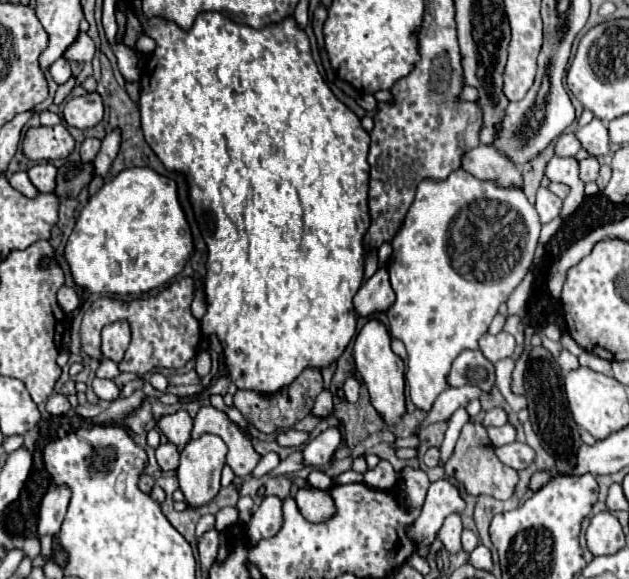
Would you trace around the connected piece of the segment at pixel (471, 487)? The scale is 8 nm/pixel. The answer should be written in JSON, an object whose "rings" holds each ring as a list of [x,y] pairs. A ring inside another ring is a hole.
{"rings":[[[472,420],[462,428],[456,450],[454,450],[452,458],[448,460],[448,464],[444,466],[444,470],[446,470],[446,476],[456,480],[458,484],[462,484],[466,494],[470,494],[470,496],[488,494],[488,496],[494,496],[498,500],[508,500],[512,496],[512,492],[514,492],[514,486],[518,484],[516,470],[512,470],[510,466],[504,466],[496,458],[494,448],[492,448],[492,444],[488,440],[486,428],[480,422],[472,422]]]}

